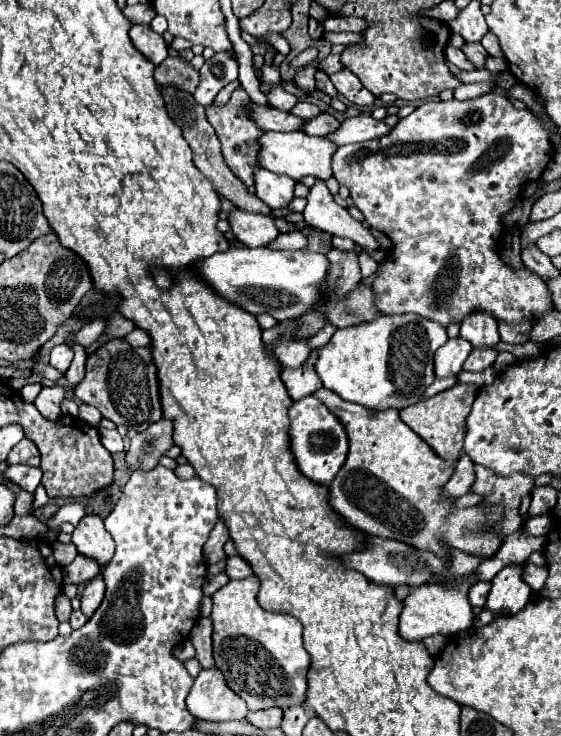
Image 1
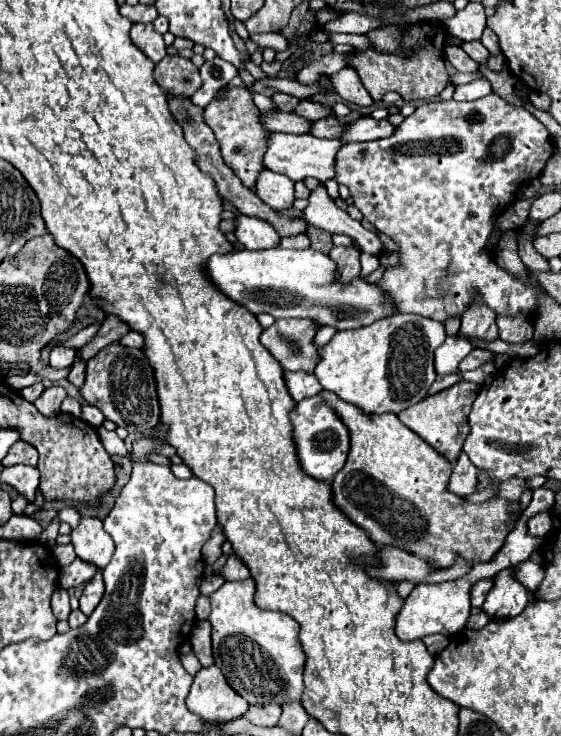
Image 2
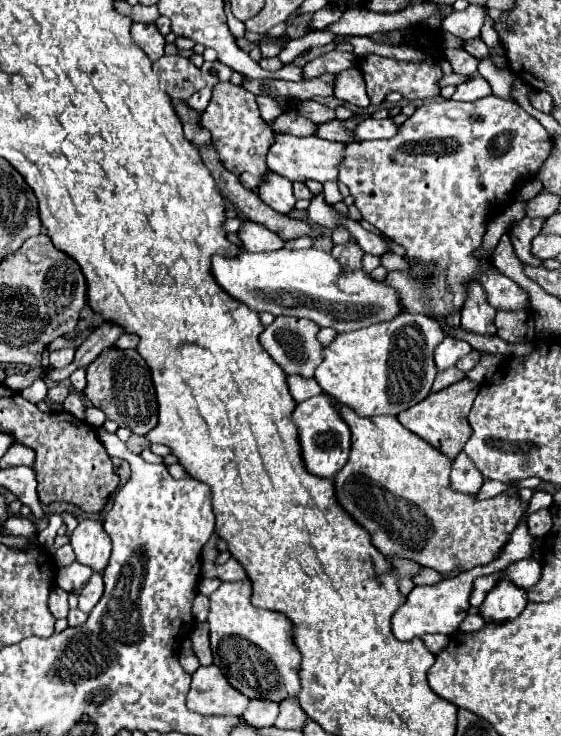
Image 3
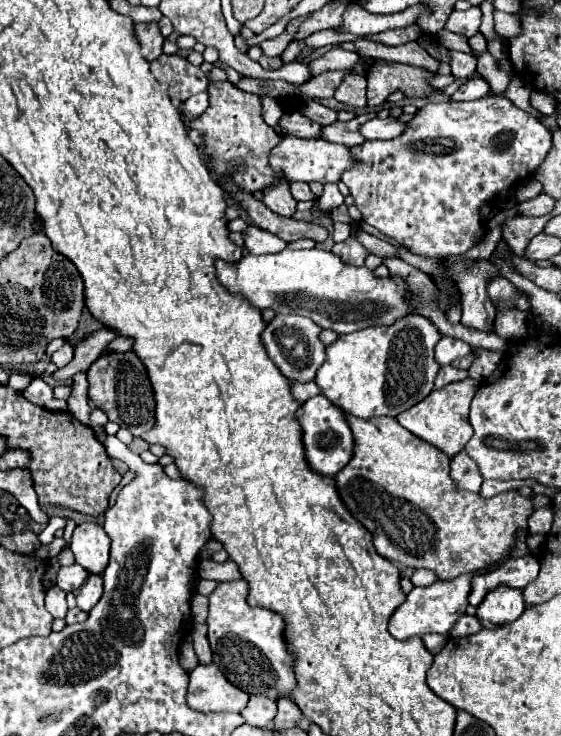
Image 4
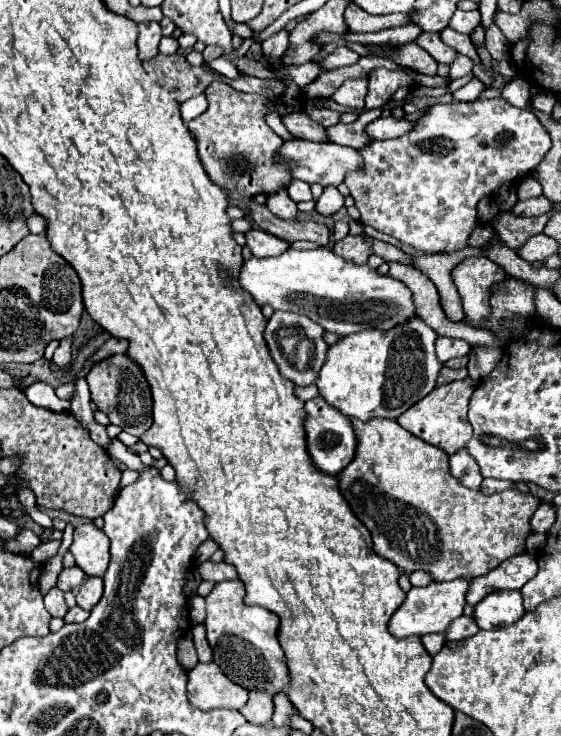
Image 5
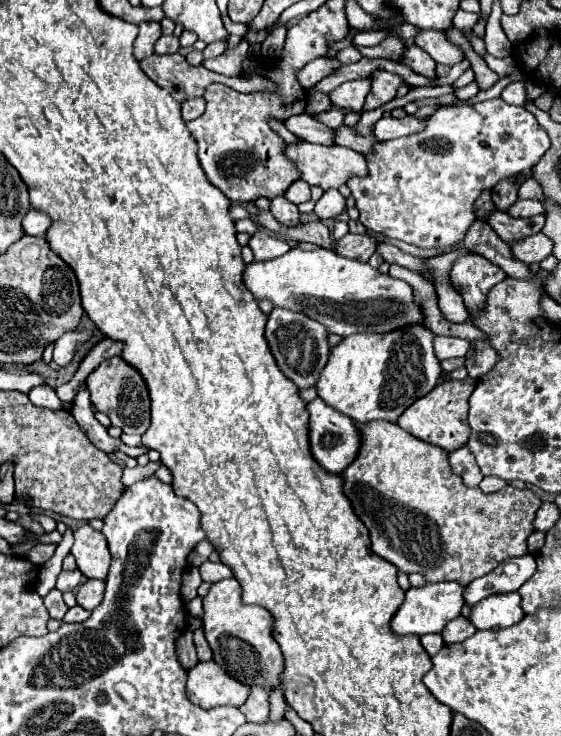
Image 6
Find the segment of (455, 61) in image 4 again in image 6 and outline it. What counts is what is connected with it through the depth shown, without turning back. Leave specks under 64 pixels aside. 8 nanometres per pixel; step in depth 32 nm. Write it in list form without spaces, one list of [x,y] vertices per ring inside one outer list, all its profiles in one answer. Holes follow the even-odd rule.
[[[464,58],[460,63],[451,67],[447,78],[436,79],[434,85],[452,85],[469,67],[471,67],[470,62]]]

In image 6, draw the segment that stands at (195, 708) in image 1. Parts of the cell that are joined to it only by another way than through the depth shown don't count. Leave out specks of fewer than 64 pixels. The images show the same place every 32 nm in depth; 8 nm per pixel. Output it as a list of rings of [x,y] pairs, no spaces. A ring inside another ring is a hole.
[[[198,662],[188,670],[186,692],[192,704],[210,710],[216,706],[240,708],[246,702],[250,688],[232,680],[216,662]]]

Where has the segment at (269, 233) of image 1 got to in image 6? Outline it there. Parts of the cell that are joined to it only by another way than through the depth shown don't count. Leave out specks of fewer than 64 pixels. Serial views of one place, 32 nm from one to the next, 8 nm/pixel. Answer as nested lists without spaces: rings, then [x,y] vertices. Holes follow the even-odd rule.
[[[258,230],[258,232],[254,232],[250,236],[248,246],[252,248],[256,260],[272,260],[272,258],[282,256],[284,252],[290,250],[290,246],[288,246],[286,240],[274,238],[274,236],[270,236],[270,234],[262,232],[262,230]]]

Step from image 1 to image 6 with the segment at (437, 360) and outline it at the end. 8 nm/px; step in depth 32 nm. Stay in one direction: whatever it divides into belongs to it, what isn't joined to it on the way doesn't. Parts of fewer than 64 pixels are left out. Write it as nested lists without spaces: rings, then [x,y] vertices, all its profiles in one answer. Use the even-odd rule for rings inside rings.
[[[448,336],[434,338],[434,352],[438,360],[446,360],[452,356],[466,356],[468,348],[470,348],[470,342],[462,338],[448,338]]]

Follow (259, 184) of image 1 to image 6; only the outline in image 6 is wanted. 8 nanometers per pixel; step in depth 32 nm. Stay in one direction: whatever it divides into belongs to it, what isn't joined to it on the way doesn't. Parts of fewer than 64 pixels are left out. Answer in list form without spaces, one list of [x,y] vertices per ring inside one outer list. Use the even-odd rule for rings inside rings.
[[[284,194],[270,200],[270,212],[274,214],[276,220],[280,220],[284,224],[300,224],[300,212],[298,212],[296,204],[288,202]]]

